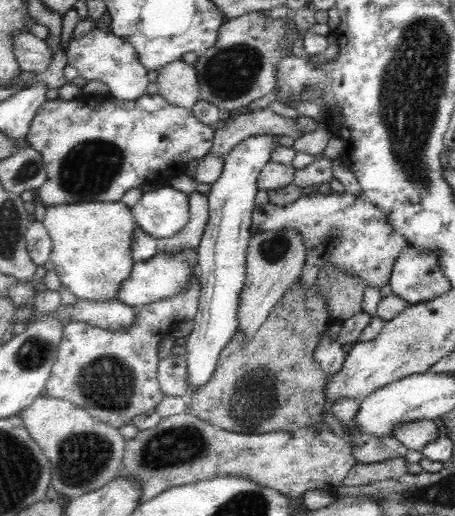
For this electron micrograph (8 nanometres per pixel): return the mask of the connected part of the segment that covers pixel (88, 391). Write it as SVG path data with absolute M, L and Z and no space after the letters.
M194 278L192 285L172 299L157 300L146 308L134 308L135 325L122 332L108 332L84 322L67 321L58 347L57 359L46 381L44 395L50 395L83 407L92 417L114 428L132 423L138 414L151 411L165 398L157 382L159 366L158 342L172 334L176 325L194 320L199 307L200 285Z

